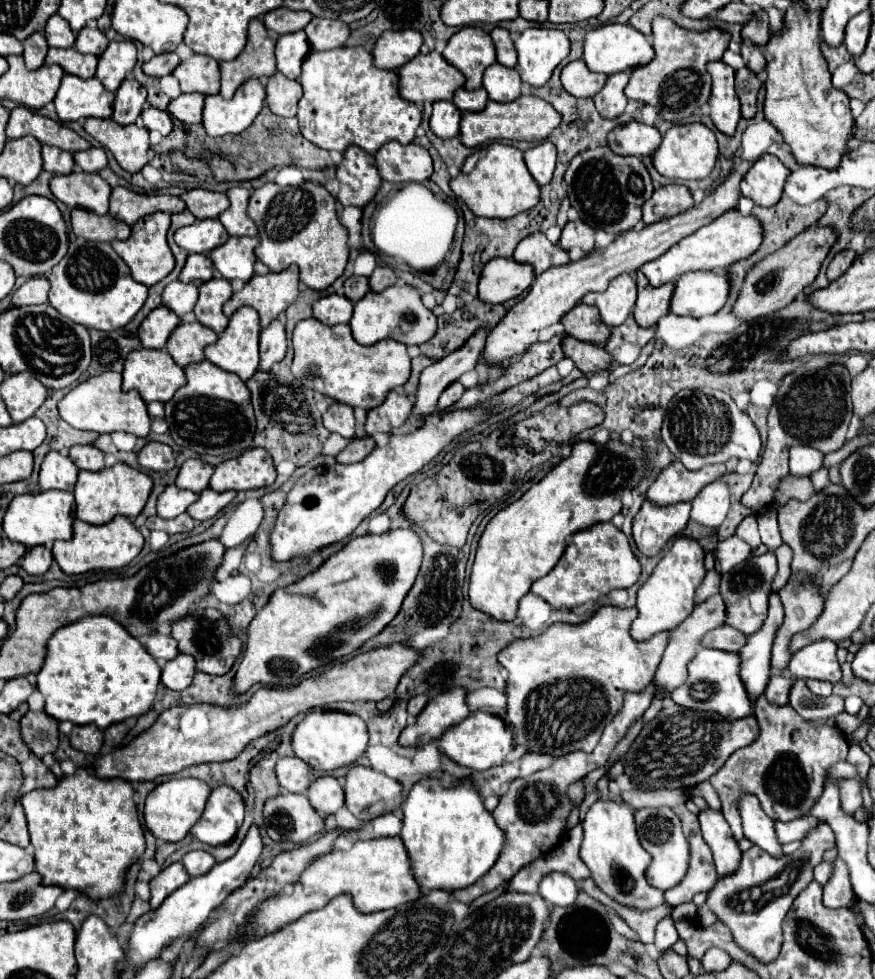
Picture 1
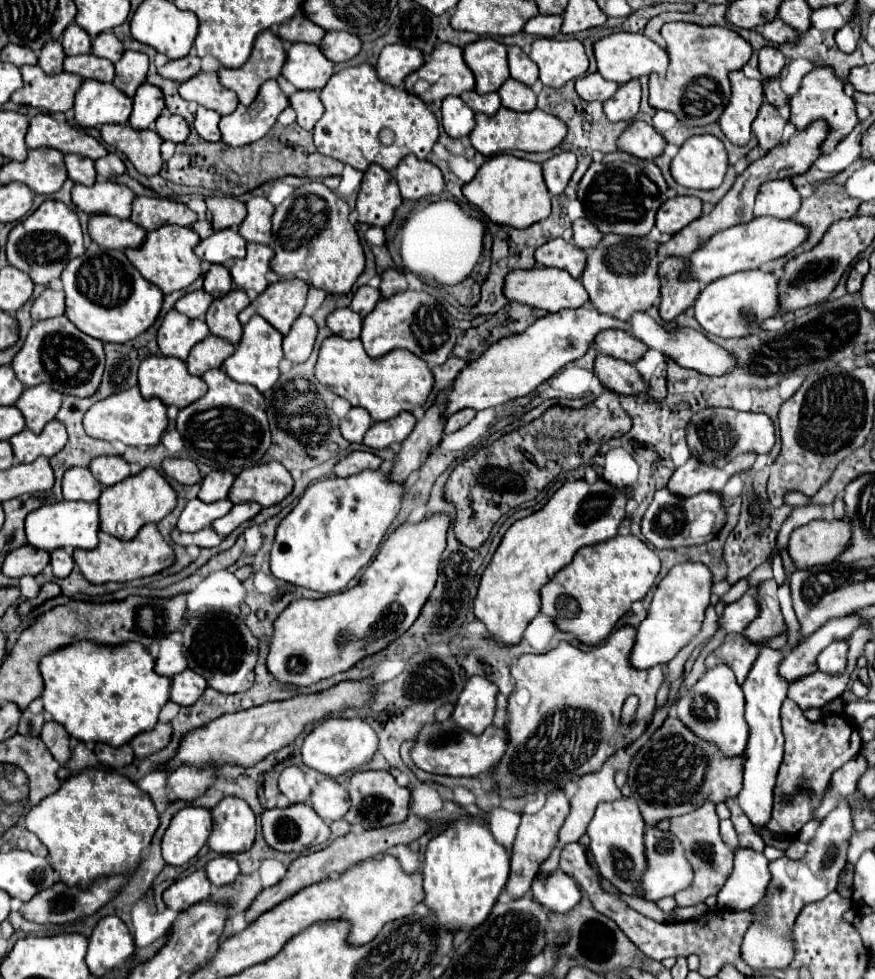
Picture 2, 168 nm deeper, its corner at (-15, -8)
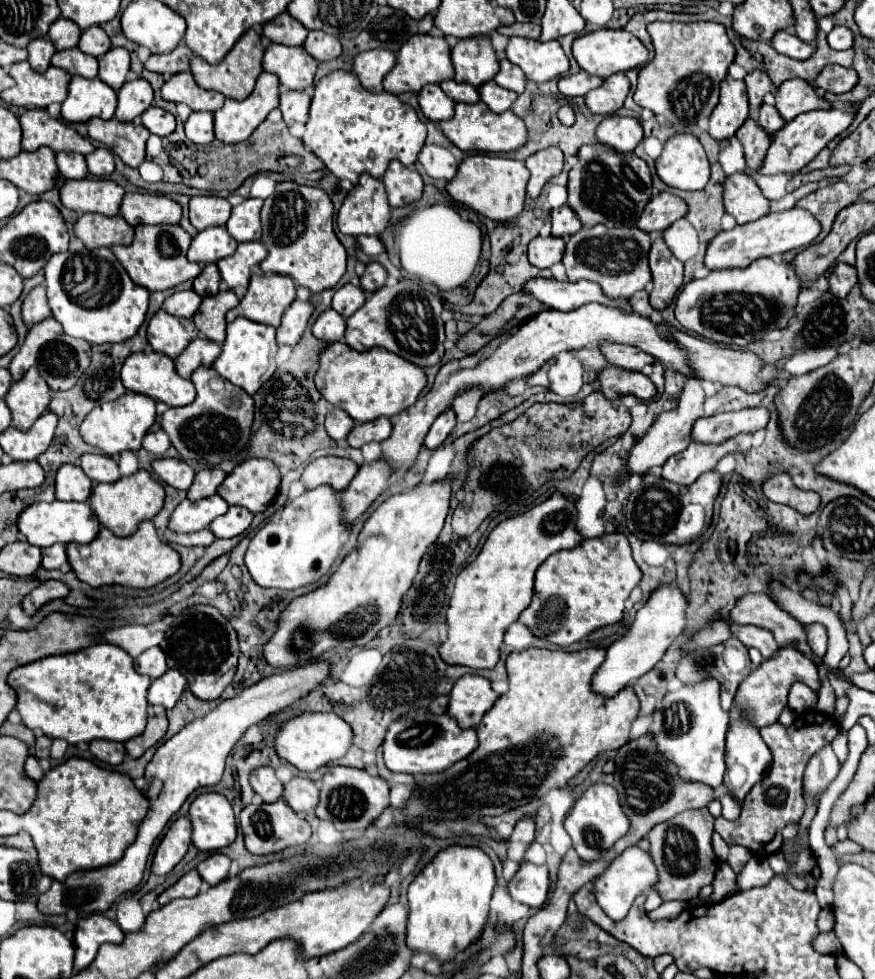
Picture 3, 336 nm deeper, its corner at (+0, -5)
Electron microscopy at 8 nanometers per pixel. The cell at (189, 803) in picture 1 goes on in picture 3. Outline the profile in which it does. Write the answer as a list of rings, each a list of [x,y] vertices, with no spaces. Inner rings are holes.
[[[180,817],[168,827],[164,839],[160,841],[154,853],[152,861],[154,875],[166,875],[182,861],[182,857],[190,847],[190,833],[192,833],[192,823],[188,817]]]

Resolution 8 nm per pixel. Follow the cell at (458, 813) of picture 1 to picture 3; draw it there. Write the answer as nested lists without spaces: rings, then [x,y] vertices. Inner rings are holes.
[[[454,845],[438,853],[408,887],[406,945],[414,953],[434,955],[440,963],[454,961],[460,951],[482,937],[494,883],[492,861],[478,847]]]

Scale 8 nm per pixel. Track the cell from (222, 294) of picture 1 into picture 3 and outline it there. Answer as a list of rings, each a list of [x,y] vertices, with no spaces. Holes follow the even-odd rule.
[[[230,289],[220,291],[218,295],[202,299],[202,305],[192,317],[192,321],[206,339],[212,339],[214,343],[222,345],[226,339],[226,311],[236,305],[238,297]]]

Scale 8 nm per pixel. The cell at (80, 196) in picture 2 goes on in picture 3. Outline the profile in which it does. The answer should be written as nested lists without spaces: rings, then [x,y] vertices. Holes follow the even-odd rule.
[[[78,179],[66,181],[60,189],[62,205],[78,213],[100,213],[114,217],[120,213],[124,189],[114,181]]]

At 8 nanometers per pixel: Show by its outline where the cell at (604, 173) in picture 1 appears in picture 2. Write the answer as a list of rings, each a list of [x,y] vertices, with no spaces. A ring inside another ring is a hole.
[[[651,160],[593,162],[579,182],[577,198],[583,204],[585,218],[589,218],[603,234],[641,238],[655,226],[655,212],[667,200],[667,184],[661,170]]]

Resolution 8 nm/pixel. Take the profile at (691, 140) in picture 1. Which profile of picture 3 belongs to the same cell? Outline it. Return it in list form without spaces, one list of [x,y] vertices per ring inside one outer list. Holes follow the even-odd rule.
[[[674,135],[664,143],[662,155],[656,159],[656,173],[668,187],[698,191],[710,179],[710,163],[694,135]]]

